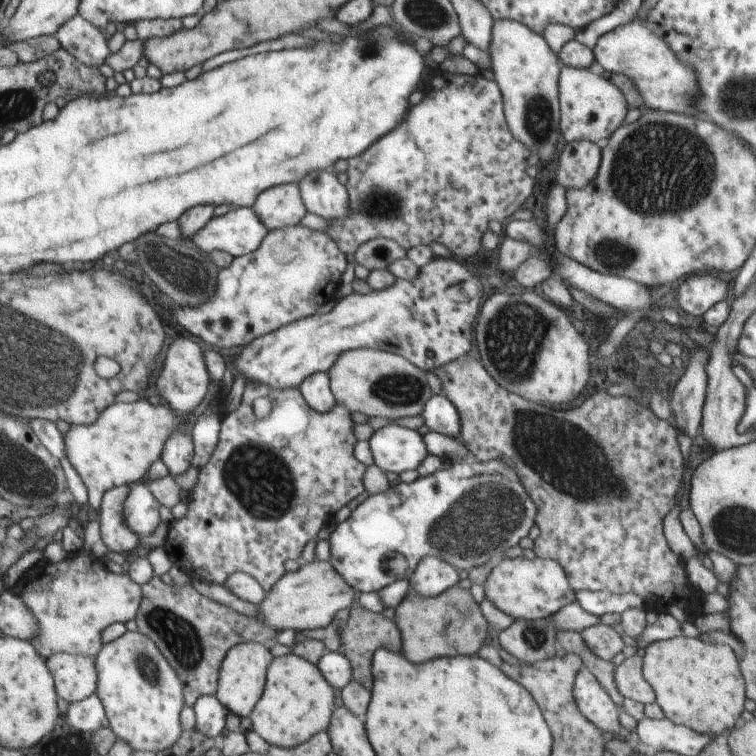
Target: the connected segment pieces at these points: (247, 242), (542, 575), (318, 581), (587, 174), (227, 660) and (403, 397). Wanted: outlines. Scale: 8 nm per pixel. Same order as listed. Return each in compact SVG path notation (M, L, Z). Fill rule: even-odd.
M238 207L230 209L221 217L214 217L208 224L190 241L192 241L201 251L210 254L213 250L230 253L233 257L253 253L266 238L269 230L259 219L252 207Z
M502 556L499 563L492 566L483 586L485 597L515 620L546 619L575 601L575 591L569 585L565 570L555 560L540 557L529 560L523 556L513 559Z
M330 560L301 564L293 573L285 573L266 592L265 599L257 606L257 621L270 625L276 631L292 628L307 634L326 628L341 611L351 609L357 602L355 590L331 565Z
M586 139L564 143L556 166L556 180L566 191L586 187L596 178L602 160L601 148Z
M242 643L233 646L222 661L215 697L230 713L239 716L250 716L256 703L260 700L267 679L267 668L274 658L270 655L270 646L260 643Z
M352 349L342 353L328 372L337 404L369 417L395 421L404 416L418 416L425 402L435 395L423 369L404 357L378 349Z

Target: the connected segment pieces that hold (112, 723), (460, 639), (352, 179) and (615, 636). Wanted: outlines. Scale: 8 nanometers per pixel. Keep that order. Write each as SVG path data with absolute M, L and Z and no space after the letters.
M126 631L122 636L102 645L95 659L98 673L96 694L102 701L109 727L118 739L125 741L134 751L158 754L174 746L184 732L181 712L184 708L183 684L173 666L164 658L154 641L136 631Z
M458 586L432 598L410 592L395 608L394 622L401 634L400 654L414 664L430 662L440 656L477 654L482 644L493 641L495 634L482 616L479 604L472 599L470 590L461 590Z
M480 71L476 73L455 73L456 76L452 76L452 78L450 76L444 78L440 88L430 86L428 94L424 96L424 100L420 104L416 104L416 106L410 106L410 112L402 118L402 122L394 130L390 130L386 136L382 136L378 142L374 142L362 154L347 160L348 180L346 180L345 187L349 194L351 213L348 218L340 221L330 221L332 225L330 230L324 231L334 239L334 242L337 242L344 254L352 253L354 255L358 247L365 242L377 238L385 238L397 242L406 250L422 244L429 246L432 242L440 242L440 244L448 248L454 259L468 263L476 252L483 248L481 240L484 232L488 230L488 222L494 220L494 218L500 223L506 222L506 218L510 218L516 210L520 209L522 204L532 194L535 180L526 173L526 169L529 167L526 159L531 155L531 150L523 142L514 138L505 117L503 96L496 81L484 77Z
M601 623L585 628L581 637L594 656L611 661L616 654L624 650L624 640L620 637L620 629Z

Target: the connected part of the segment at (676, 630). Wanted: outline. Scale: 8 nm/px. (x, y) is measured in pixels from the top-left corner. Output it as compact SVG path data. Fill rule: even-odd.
M669 613L659 614L653 624L647 624L646 628L636 639L637 648L649 647L653 642L673 639L674 637L700 637L702 634L696 631L693 622L678 621Z

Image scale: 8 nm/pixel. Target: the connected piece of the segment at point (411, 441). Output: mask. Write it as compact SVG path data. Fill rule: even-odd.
M396 423L379 428L369 444L375 465L396 474L417 470L429 454L420 432Z

